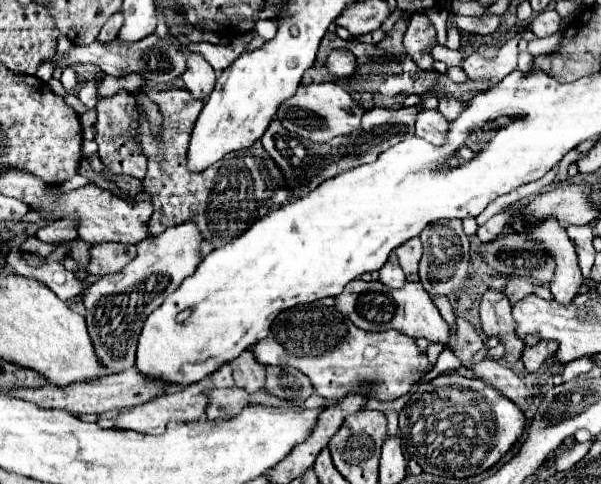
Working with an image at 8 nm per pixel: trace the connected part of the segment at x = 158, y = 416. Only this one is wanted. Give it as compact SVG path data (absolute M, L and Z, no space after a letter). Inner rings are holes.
M205 378L197 384L187 386L185 390L177 390L173 394L161 394L157 398L153 398L151 402L139 404L123 414L119 414L119 418L113 420L115 428L123 428L123 430L137 430L141 434L161 434L167 426L167 422L197 422L205 416L207 410L207 392L213 388L211 380Z

